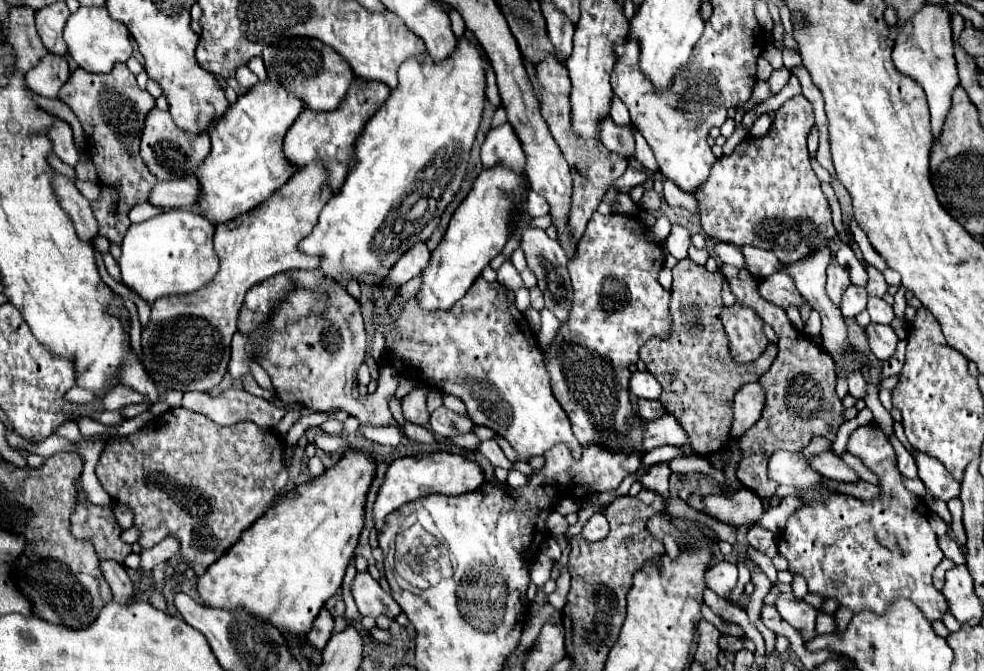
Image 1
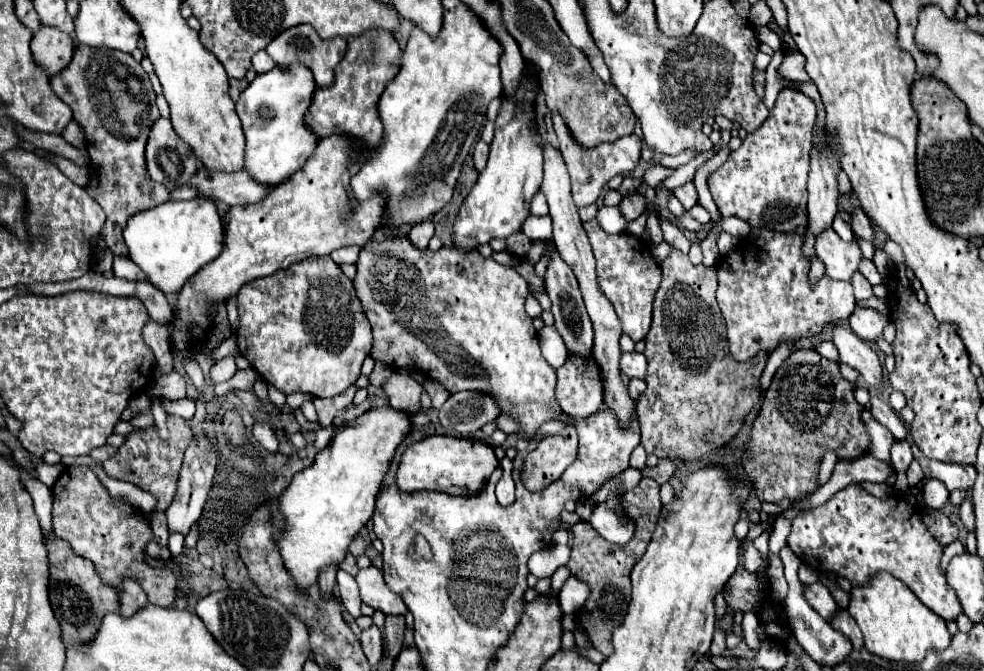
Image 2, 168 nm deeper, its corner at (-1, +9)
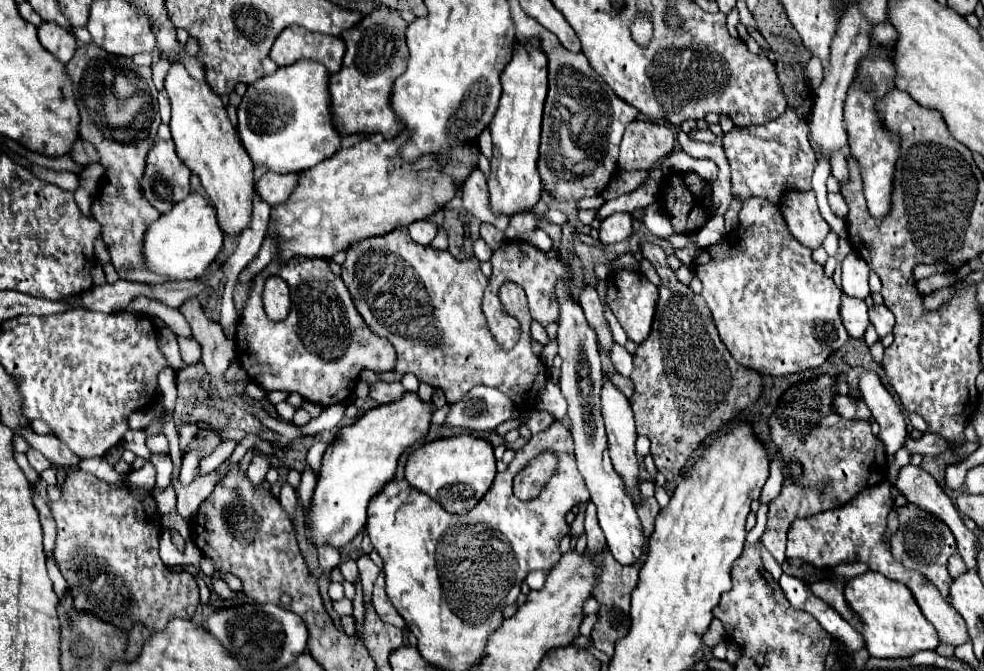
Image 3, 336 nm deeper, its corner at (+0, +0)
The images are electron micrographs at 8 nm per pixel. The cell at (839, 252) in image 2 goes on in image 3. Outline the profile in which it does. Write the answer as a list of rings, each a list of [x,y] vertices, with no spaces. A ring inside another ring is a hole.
[[[787,192],[781,202],[781,210],[791,234],[811,250],[821,248],[829,234],[829,226],[819,214],[815,192]]]

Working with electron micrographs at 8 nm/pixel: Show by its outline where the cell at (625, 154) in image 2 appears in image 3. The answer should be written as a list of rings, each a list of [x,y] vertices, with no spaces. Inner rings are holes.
[[[635,120],[631,122],[631,126],[627,126],[623,140],[621,140],[621,148],[619,148],[619,170],[651,170],[653,164],[667,156],[673,150],[673,132],[667,126],[661,124],[653,124],[653,122],[645,122],[645,120]]]

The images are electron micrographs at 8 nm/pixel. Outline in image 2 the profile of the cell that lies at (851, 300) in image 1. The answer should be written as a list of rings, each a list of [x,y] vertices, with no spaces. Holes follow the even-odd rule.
[[[752,227],[750,235],[744,241],[740,239],[736,249],[730,251],[728,255],[722,255],[714,265],[718,275],[716,301],[726,319],[730,353],[734,355],[736,361],[748,361],[758,351],[772,353],[784,341],[792,341],[794,345],[798,345],[802,339],[820,335],[828,325],[846,323],[846,319],[852,315],[856,307],[852,285],[848,281],[834,281],[828,275],[824,275],[820,281],[812,285],[808,281],[810,265],[802,255],[802,243],[804,235],[798,233],[782,233],[782,231],[768,231],[764,227],[760,229]]]

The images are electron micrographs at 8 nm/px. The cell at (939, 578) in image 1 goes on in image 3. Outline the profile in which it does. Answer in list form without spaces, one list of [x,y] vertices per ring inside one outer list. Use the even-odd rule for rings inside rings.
[[[955,552],[951,558],[949,558],[949,564],[947,564],[947,570],[953,578],[957,578],[961,572],[967,572],[967,566],[963,564],[963,558]]]

